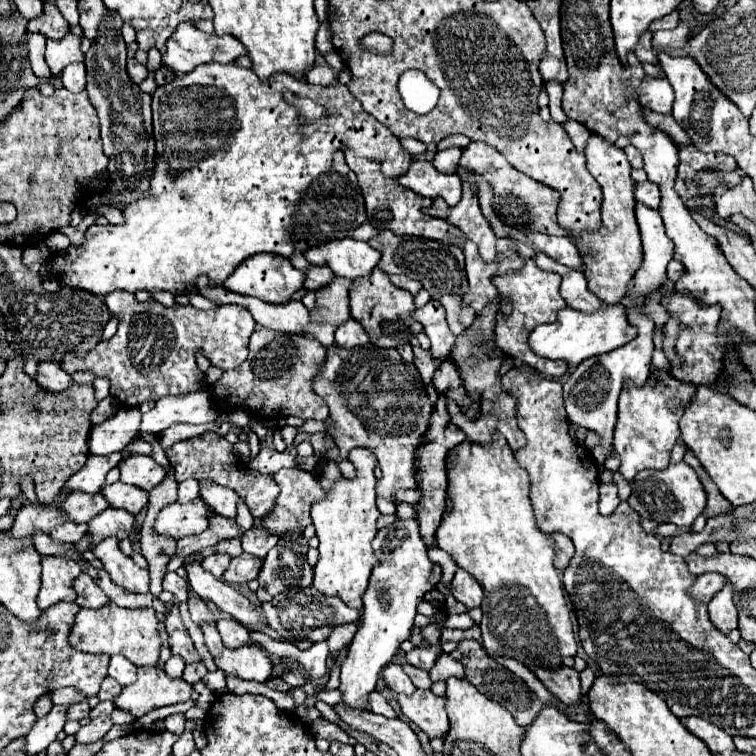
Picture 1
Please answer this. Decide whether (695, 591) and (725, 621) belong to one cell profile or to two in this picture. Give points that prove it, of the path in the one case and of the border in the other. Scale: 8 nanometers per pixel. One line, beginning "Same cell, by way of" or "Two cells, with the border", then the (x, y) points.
Two cells, with the border (707, 605), (725, 584)

